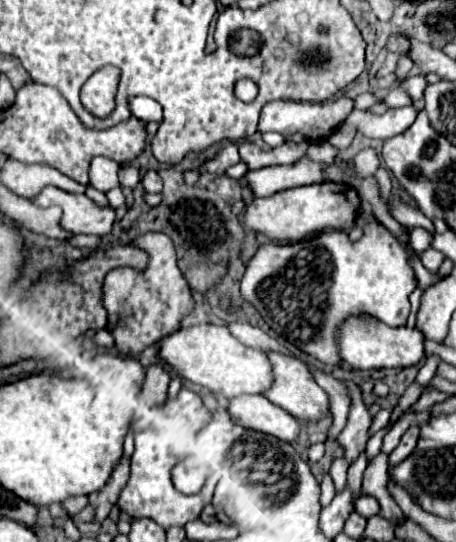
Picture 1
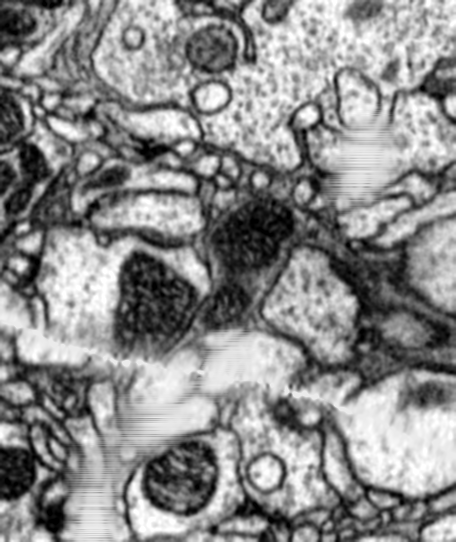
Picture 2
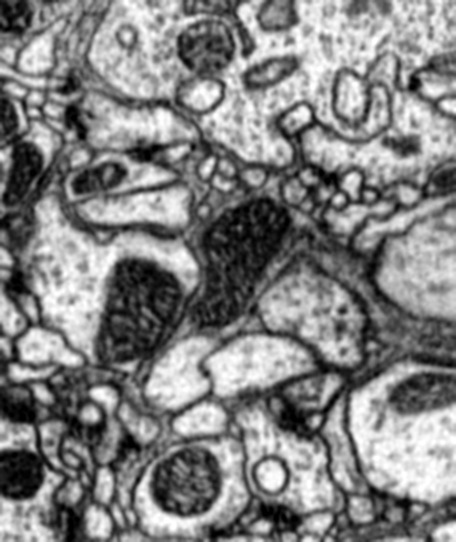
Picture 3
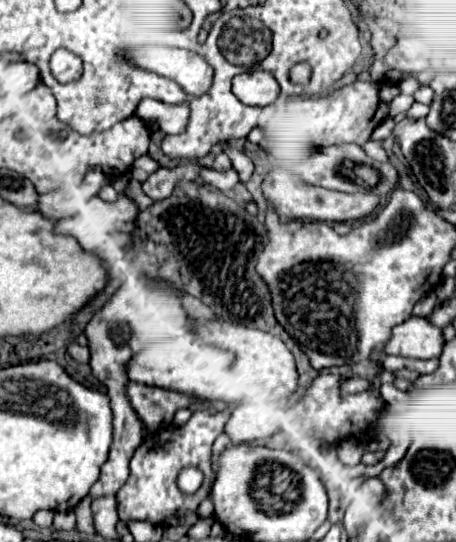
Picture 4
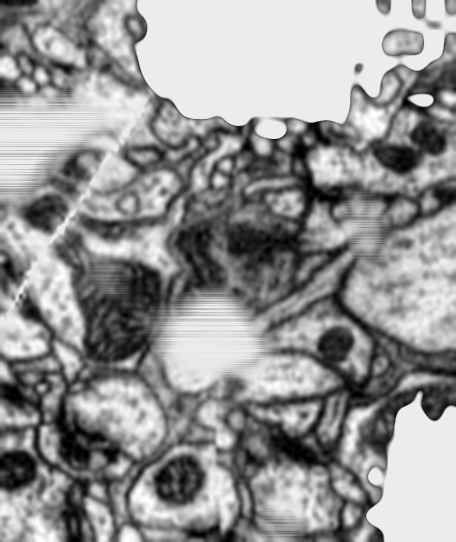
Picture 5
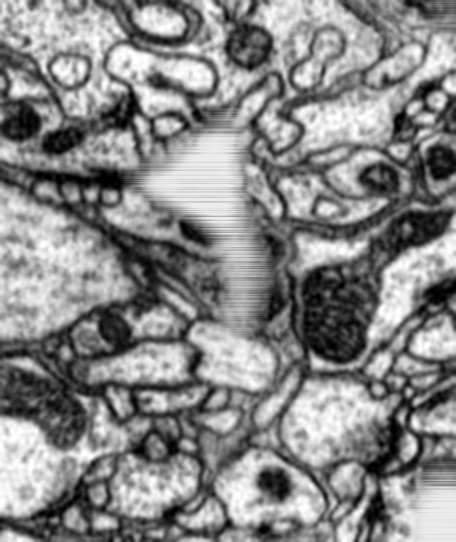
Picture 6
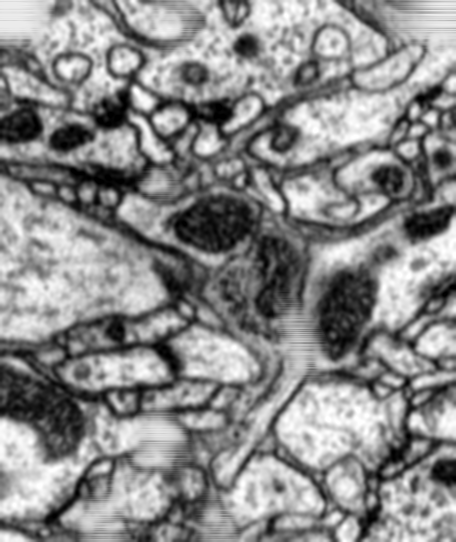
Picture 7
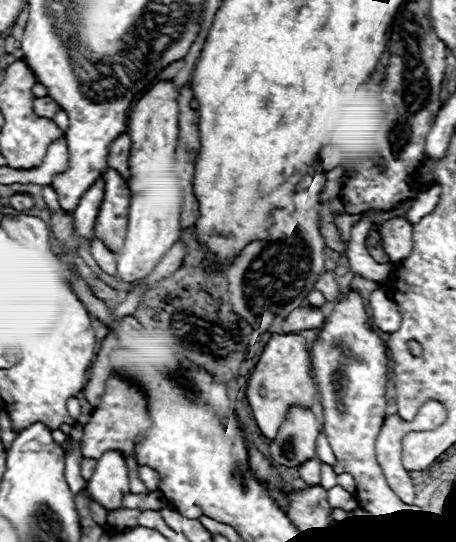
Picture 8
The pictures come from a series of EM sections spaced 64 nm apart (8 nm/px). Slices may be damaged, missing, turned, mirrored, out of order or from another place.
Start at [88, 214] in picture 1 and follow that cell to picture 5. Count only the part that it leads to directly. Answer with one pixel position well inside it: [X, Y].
[320, 233]

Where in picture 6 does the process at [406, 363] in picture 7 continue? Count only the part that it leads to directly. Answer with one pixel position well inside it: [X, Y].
[404, 364]

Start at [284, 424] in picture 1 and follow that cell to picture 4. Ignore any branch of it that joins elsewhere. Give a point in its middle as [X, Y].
[248, 423]

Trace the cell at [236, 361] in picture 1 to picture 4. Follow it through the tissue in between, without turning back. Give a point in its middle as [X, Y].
[192, 366]

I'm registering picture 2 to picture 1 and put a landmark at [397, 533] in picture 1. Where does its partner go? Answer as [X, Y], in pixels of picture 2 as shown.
[47, 535]

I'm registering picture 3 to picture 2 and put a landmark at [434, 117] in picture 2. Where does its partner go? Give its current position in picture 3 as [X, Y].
[428, 115]

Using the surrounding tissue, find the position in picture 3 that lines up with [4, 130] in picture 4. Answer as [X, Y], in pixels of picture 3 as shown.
[455, 125]

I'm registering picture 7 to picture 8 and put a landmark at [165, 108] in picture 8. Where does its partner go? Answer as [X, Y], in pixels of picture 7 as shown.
[73, 366]

